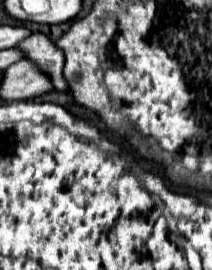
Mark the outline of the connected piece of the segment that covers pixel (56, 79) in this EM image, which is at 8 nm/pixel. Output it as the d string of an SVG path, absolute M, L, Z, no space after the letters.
M34 33L24 39L18 49L26 53L44 73L50 73L50 79L56 91L68 91L68 81L64 81L64 53L54 45L54 41L46 33Z

